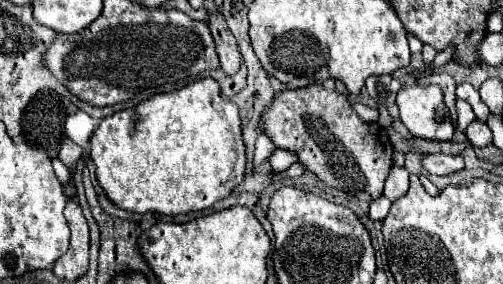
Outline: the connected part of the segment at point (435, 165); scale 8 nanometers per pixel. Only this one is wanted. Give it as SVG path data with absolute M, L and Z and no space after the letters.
M437 153L437 155L425 155L423 167L427 169L427 173L433 173L433 175L451 175L455 171L461 171L465 167L465 161L461 155Z

